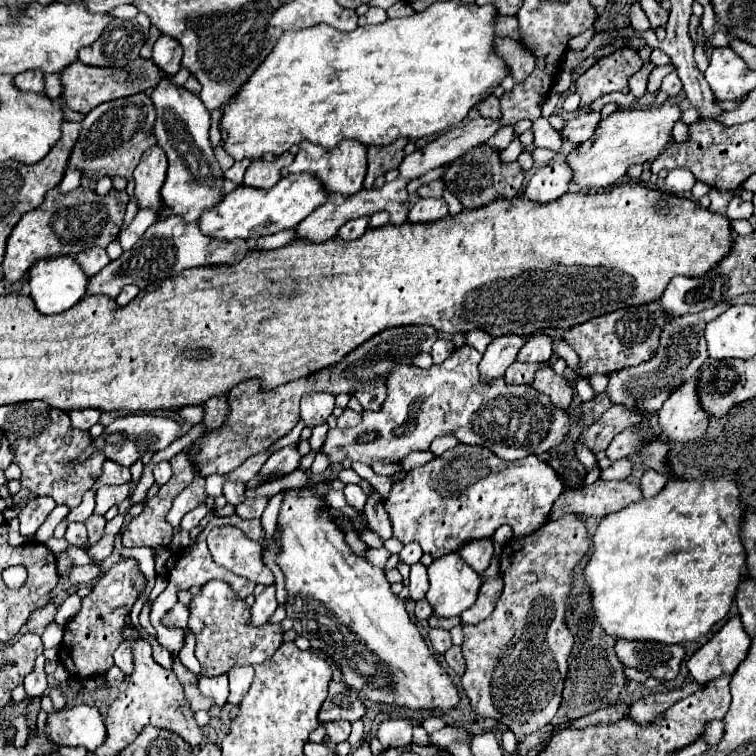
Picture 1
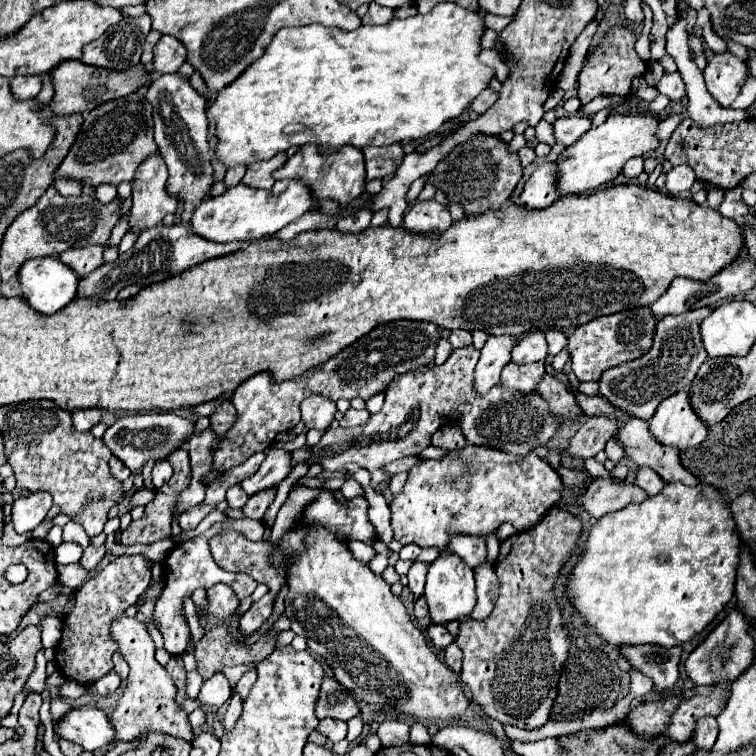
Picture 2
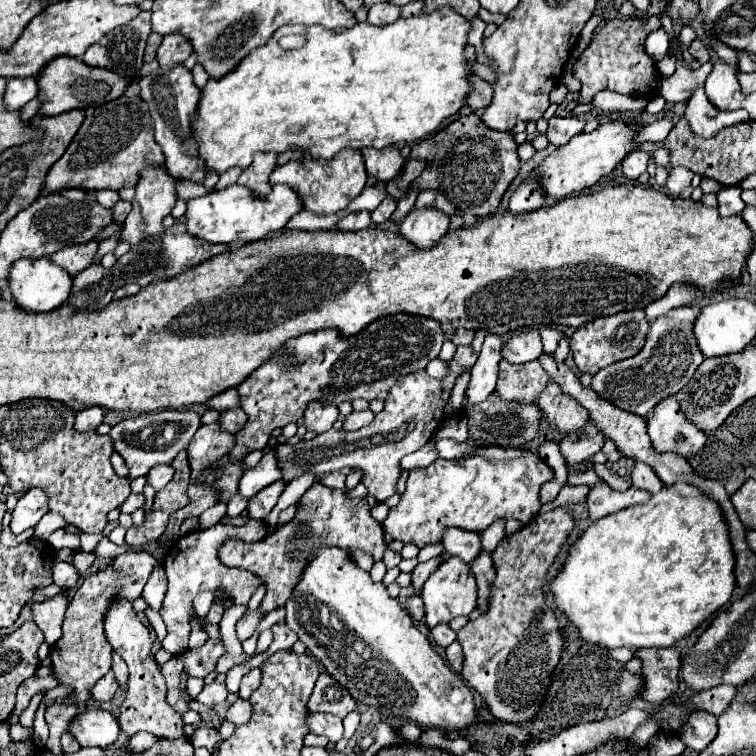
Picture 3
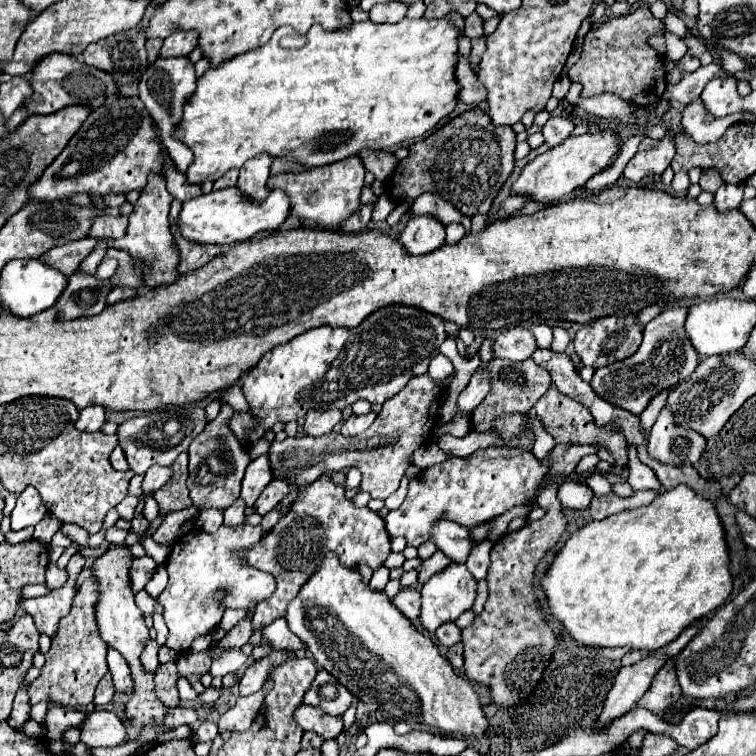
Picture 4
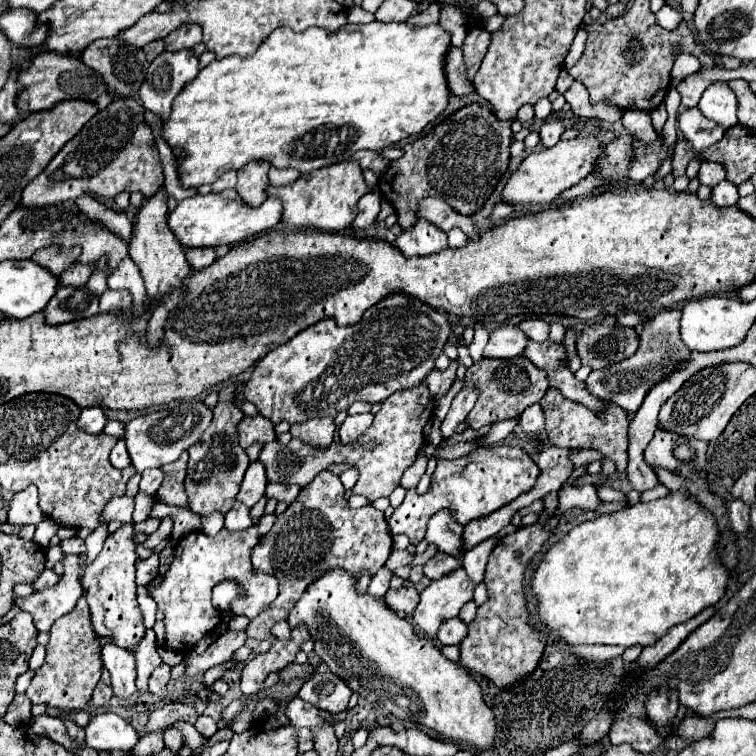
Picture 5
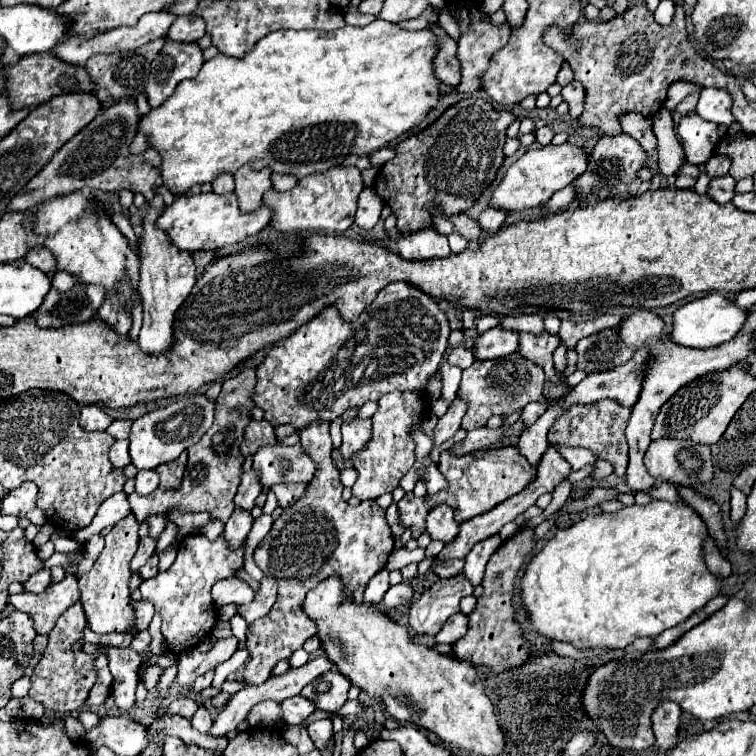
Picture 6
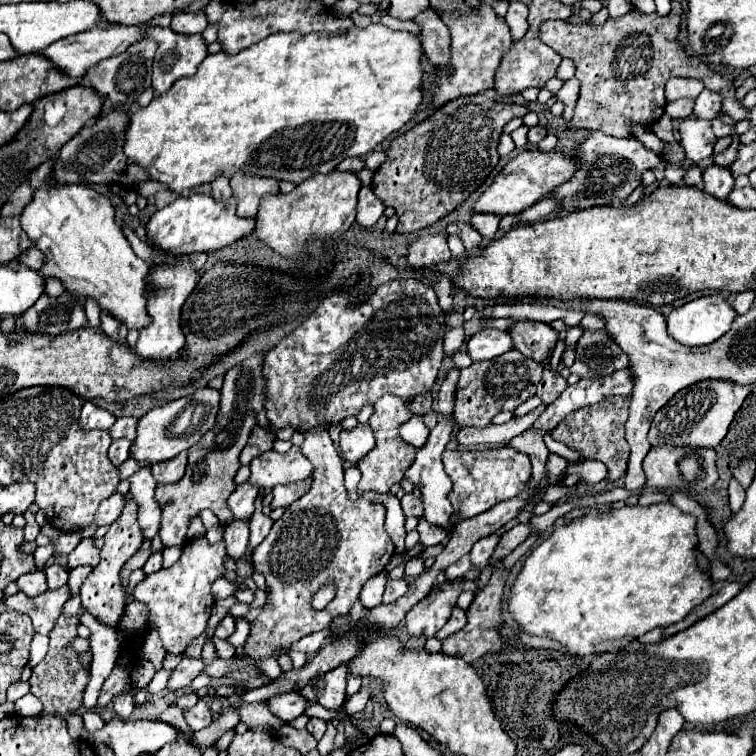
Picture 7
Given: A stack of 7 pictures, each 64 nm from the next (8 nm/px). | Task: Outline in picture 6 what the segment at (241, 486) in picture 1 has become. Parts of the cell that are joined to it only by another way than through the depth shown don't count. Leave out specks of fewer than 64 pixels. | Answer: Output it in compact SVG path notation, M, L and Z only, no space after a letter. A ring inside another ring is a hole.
M236 508L236 510L232 512L232 516L230 516L228 522L226 522L224 536L230 540L230 544L232 544L234 548L246 538L246 534L248 534L250 528L252 528L252 522L254 522L254 518L250 516L248 510Z

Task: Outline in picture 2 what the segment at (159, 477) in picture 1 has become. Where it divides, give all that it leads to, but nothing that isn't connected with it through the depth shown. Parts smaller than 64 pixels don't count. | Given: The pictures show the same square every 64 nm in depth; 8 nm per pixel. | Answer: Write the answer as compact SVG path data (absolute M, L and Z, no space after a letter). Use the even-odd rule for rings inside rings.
M160 460L154 464L154 470L152 470L152 484L154 488L158 490L162 484L166 484L168 480L172 478L172 466L166 462L166 460Z

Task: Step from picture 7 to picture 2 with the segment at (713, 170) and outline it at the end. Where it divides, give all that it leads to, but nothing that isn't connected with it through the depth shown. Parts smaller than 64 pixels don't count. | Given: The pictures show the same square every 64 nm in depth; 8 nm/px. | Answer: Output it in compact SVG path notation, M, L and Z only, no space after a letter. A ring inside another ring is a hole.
M736 186L732 190L726 190L726 198L724 198L724 202L722 202L722 206L718 210L720 210L722 216L732 218L736 222L740 222L746 214L752 212L752 208L746 206L744 200L742 200L742 188L740 186Z

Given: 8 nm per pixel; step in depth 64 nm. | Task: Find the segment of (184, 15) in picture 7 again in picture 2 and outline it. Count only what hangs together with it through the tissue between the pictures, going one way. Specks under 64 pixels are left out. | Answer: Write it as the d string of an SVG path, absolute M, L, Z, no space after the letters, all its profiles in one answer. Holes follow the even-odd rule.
M162 36L154 46L154 70L174 74L186 60L186 48L172 36Z

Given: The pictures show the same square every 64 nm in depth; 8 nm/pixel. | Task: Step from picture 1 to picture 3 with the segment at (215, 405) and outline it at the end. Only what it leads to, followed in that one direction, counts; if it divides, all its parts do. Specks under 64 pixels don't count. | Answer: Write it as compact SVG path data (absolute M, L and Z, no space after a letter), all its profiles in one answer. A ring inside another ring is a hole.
M230 408L230 410L224 410L224 412L220 412L220 418L218 418L218 422L220 422L220 430L224 430L224 432L236 432L236 428L242 428L244 426L244 412L240 410L240 408Z

